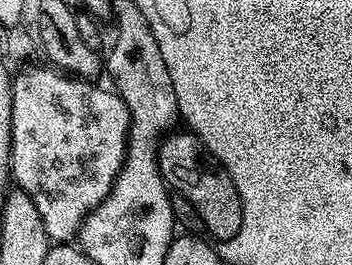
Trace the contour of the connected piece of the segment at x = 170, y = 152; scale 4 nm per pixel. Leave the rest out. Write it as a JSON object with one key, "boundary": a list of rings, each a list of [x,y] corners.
{"boundary":[[[187,129],[180,130],[160,140],[156,163],[160,166],[161,180],[175,194],[186,197],[186,201],[190,201],[194,209],[198,209],[198,217],[202,217],[204,231],[213,240],[223,241],[234,237],[234,233],[238,233],[238,229],[242,227],[242,200],[234,181],[208,154],[208,150],[195,133]]]}

